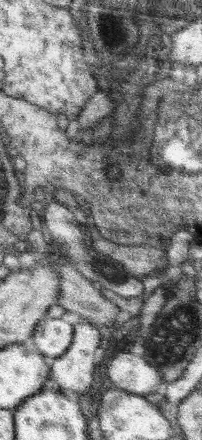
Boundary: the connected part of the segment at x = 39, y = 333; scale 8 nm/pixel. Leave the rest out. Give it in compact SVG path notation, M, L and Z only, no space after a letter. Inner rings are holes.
M61 318L41 320L34 329L31 345L41 352L48 361L53 357L62 356L71 345L74 326Z

